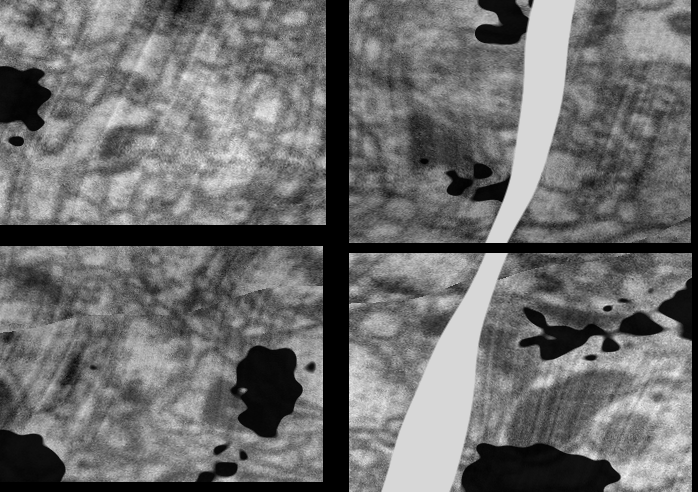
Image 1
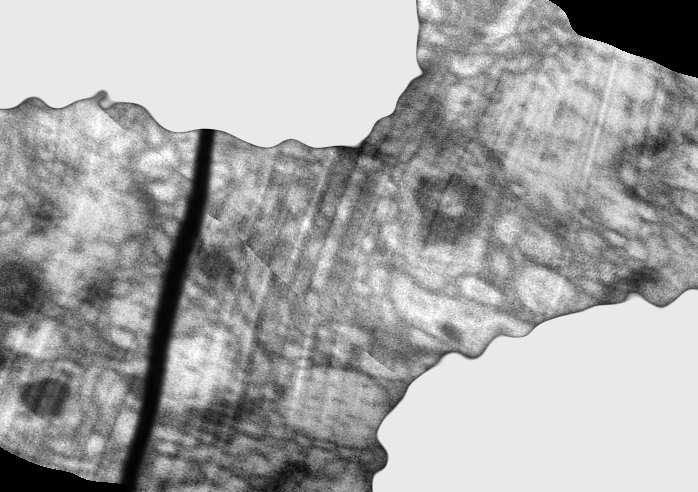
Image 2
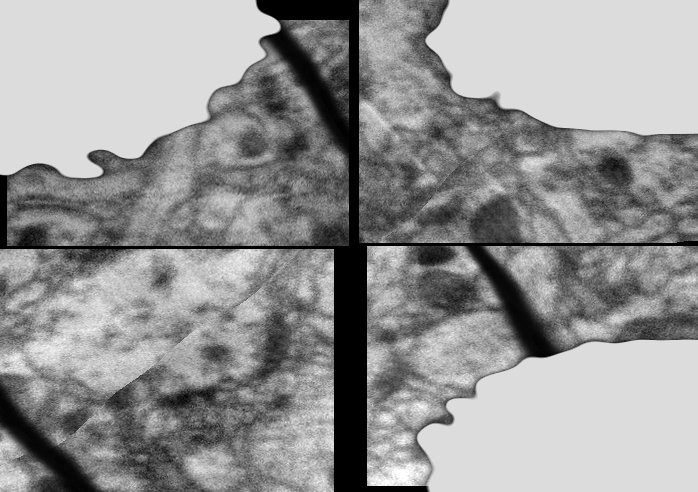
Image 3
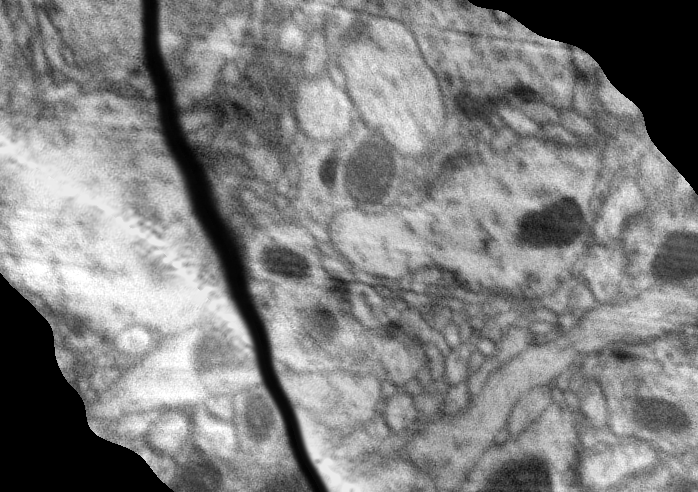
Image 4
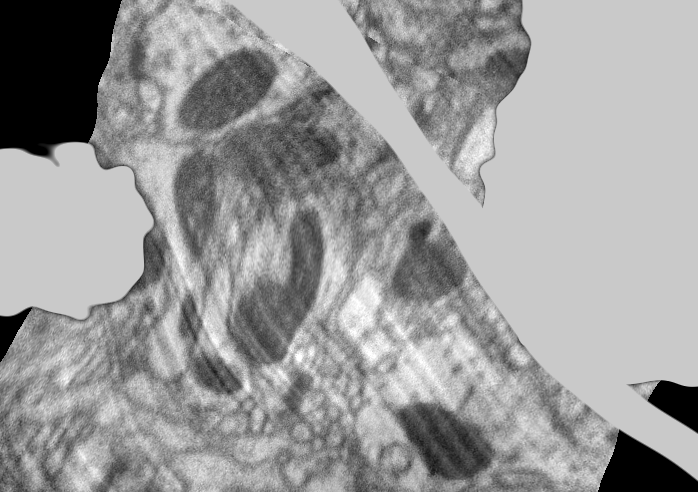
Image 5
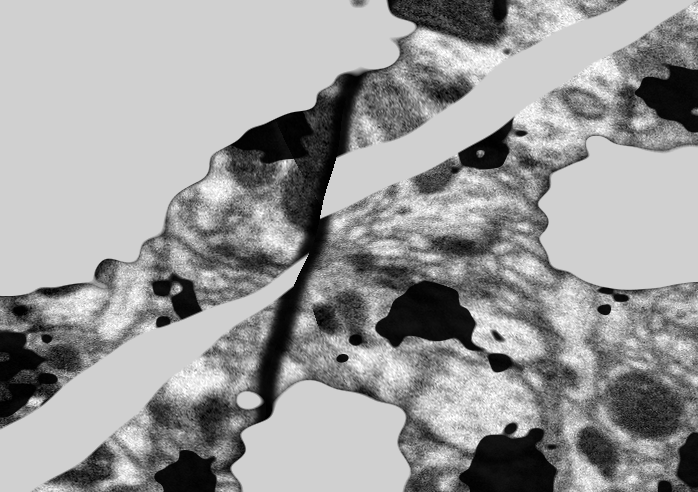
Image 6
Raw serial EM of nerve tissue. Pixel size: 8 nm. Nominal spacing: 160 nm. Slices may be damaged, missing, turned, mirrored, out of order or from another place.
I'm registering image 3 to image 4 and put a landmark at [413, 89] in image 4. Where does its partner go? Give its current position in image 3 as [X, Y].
[491, 365]

